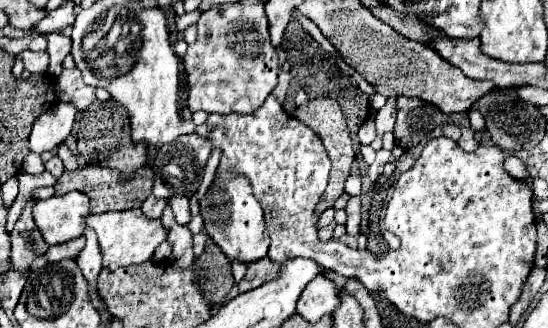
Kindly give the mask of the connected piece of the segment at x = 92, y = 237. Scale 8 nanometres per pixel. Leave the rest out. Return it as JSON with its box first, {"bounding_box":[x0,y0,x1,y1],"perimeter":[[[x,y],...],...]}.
{"bounding_box":[76,227,104,311],"perimeter":[[[86,227],[84,237],[86,237],[86,247],[80,251],[76,263],[78,263],[82,275],[84,275],[86,281],[88,281],[88,287],[90,287],[90,301],[92,301],[92,305],[96,305],[98,311],[100,311],[100,309],[104,309],[104,299],[96,293],[96,277],[98,277],[98,273],[100,273],[100,269],[102,269],[102,255],[100,255],[100,249],[98,249],[96,233],[94,233],[90,227]]]}

